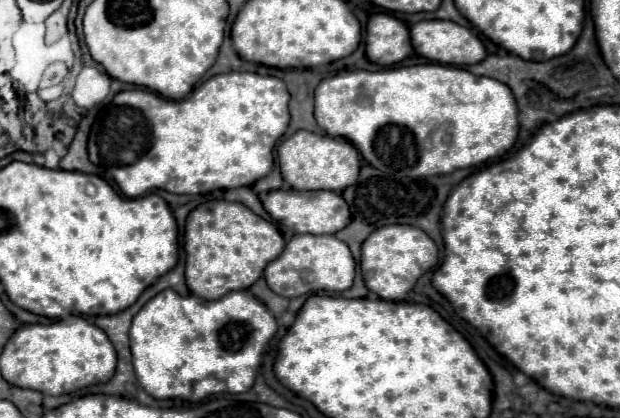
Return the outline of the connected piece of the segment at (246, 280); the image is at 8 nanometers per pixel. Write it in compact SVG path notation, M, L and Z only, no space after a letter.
M208 201L202 207L196 207L188 219L186 283L194 295L208 301L254 285L262 277L264 267L284 249L280 231L242 203Z

